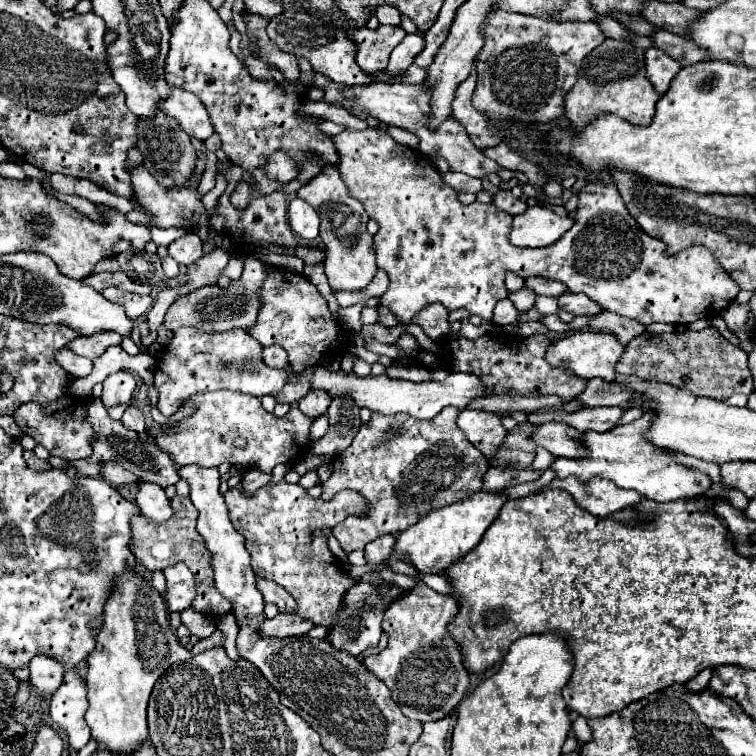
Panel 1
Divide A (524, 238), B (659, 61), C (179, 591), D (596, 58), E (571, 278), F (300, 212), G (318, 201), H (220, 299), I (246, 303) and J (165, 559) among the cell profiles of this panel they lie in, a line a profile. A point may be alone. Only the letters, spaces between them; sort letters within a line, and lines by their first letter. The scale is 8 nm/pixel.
A
B
C
D
E
F
G
H I
J

